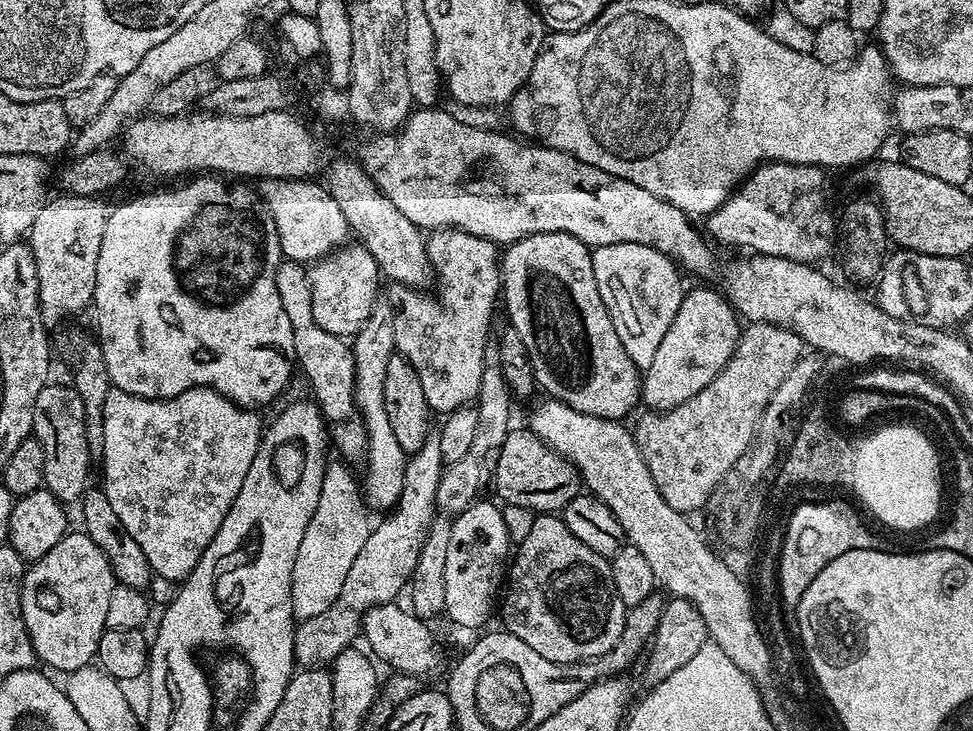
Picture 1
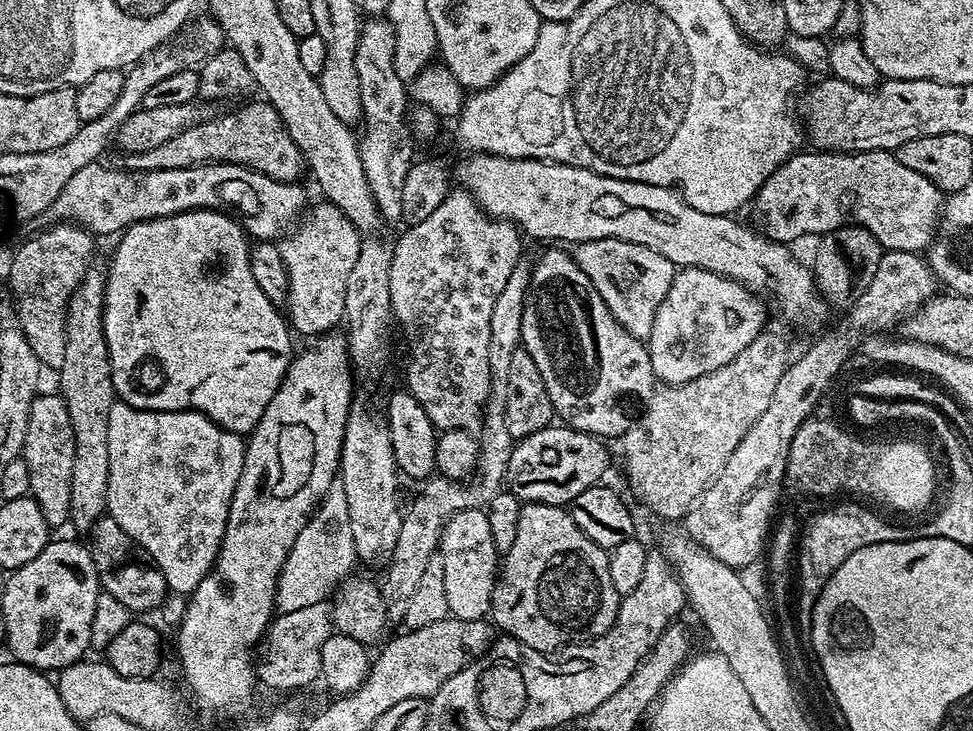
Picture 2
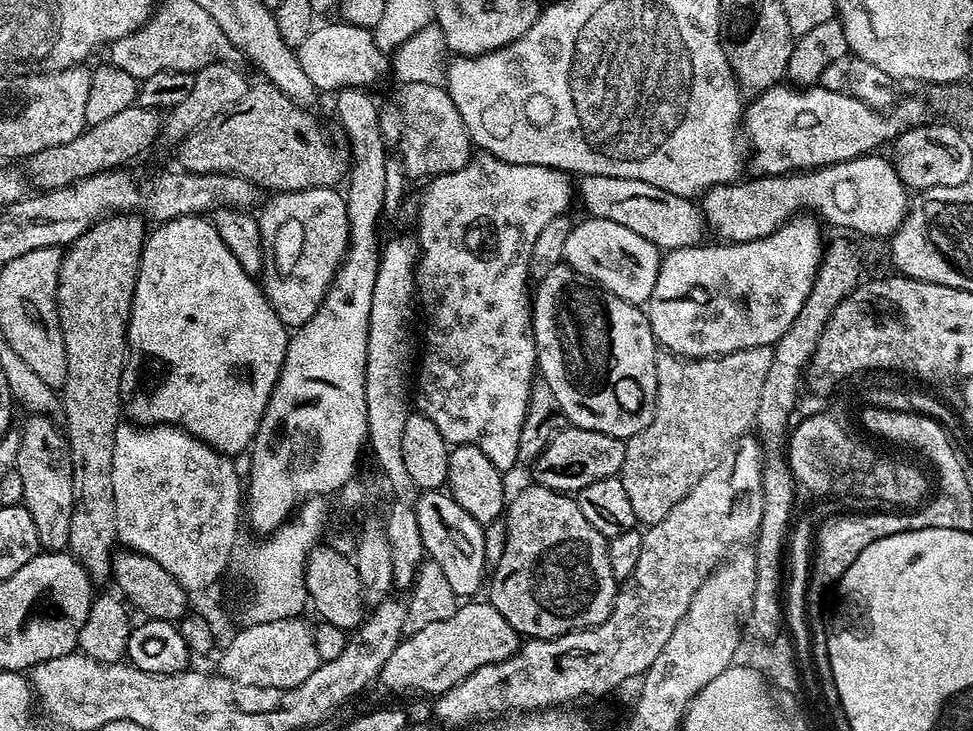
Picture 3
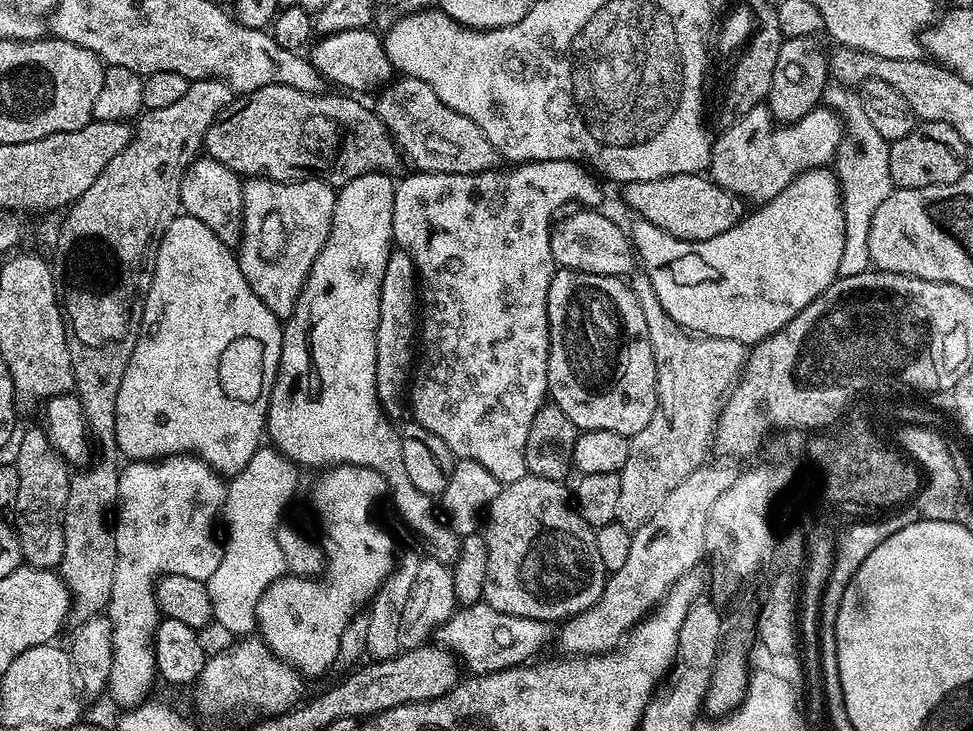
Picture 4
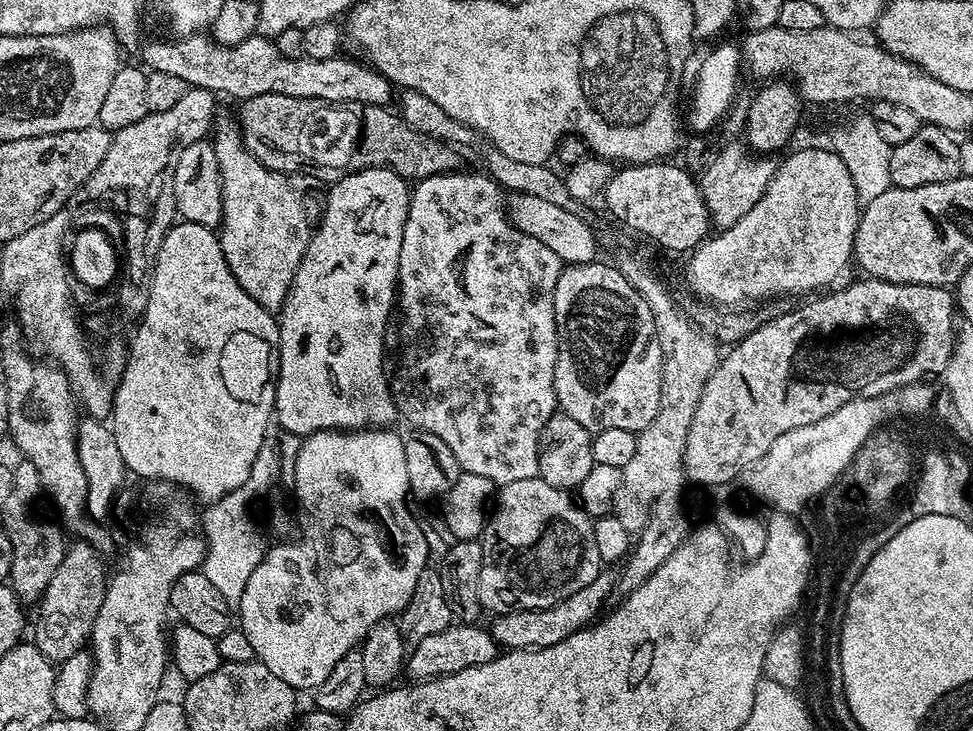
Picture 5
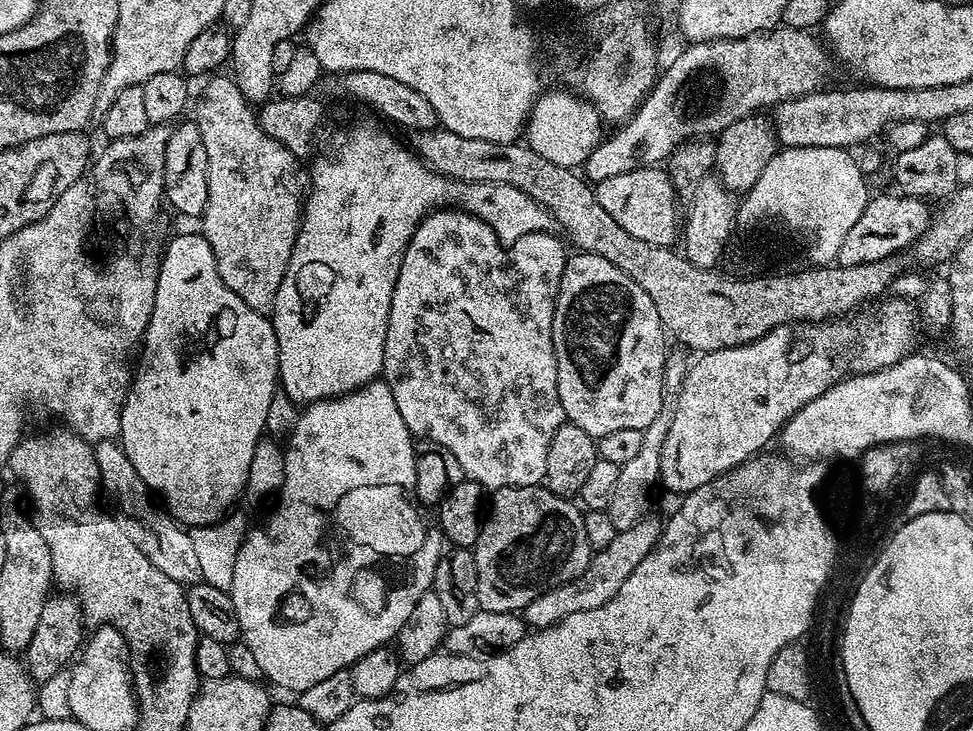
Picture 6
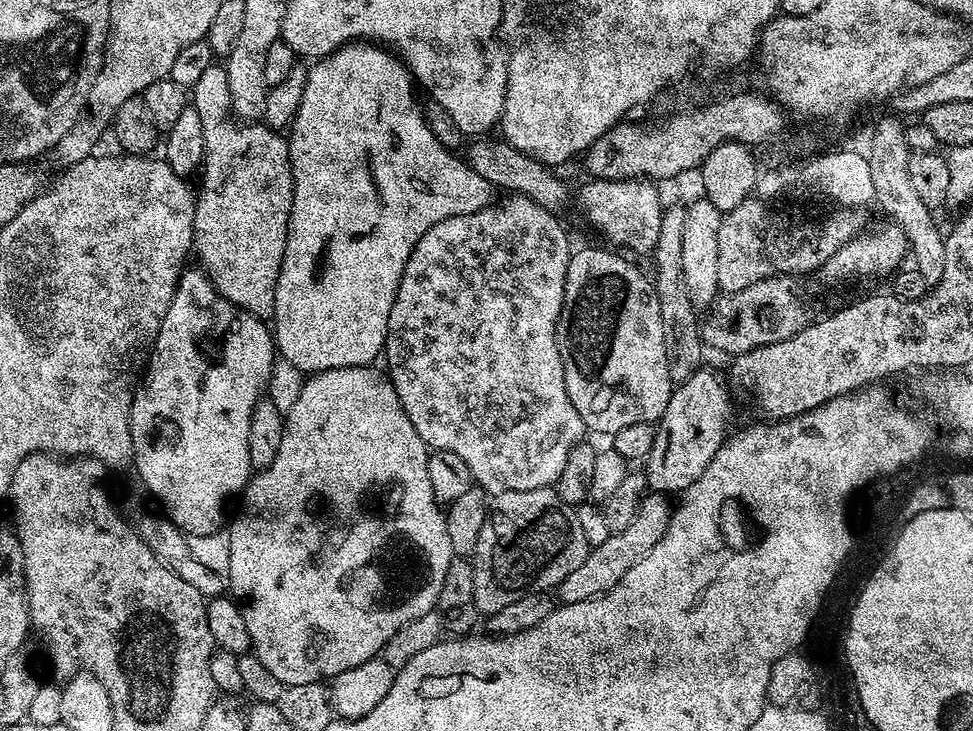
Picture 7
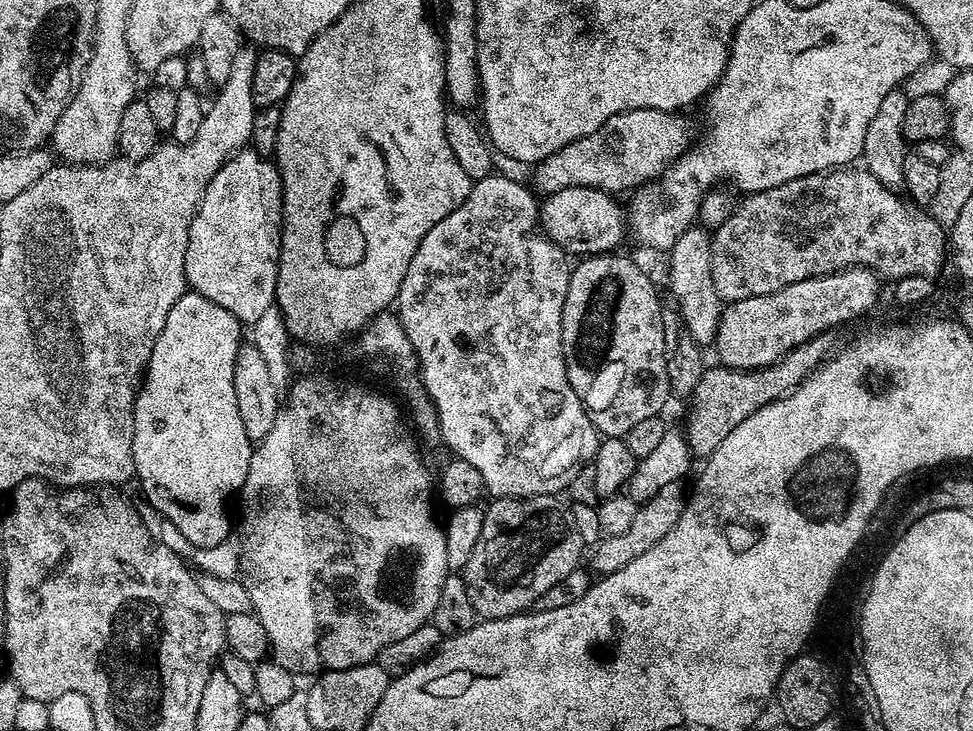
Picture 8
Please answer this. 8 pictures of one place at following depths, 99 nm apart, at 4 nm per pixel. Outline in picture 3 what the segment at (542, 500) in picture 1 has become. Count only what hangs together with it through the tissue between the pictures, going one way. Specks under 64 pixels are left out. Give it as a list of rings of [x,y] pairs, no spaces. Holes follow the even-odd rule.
[[[571,426],[561,427],[556,437],[542,450],[539,458],[532,461],[531,479],[546,485],[555,492],[574,494],[578,490],[582,490],[582,486],[590,486],[590,482],[619,476],[622,462],[626,458],[624,445],[625,441],[614,438],[610,434],[602,434],[598,430]]]

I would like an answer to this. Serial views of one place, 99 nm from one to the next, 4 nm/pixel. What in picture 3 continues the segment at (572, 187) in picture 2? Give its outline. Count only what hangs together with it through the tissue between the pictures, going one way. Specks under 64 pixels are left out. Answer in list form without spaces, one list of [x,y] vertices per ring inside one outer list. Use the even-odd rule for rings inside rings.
[[[586,176],[578,184],[578,200],[584,203],[588,216],[606,218],[610,222],[618,222],[618,226],[626,226],[626,230],[634,230],[634,234],[642,234],[651,244],[661,250],[673,248],[693,248],[705,239],[706,225],[703,215],[695,208],[691,199],[675,196],[666,190],[658,190],[658,186],[650,186],[650,182],[631,180],[630,178],[610,178],[609,176]]]

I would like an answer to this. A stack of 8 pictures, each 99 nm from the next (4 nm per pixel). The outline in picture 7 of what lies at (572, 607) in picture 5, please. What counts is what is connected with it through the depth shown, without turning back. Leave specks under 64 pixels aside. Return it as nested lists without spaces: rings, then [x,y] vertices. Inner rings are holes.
[[[649,491],[641,499],[638,510],[634,514],[634,522],[630,522],[630,526],[626,526],[626,530],[612,533],[606,538],[606,542],[602,542],[602,546],[591,549],[586,562],[582,562],[582,566],[578,566],[578,570],[574,570],[571,574],[566,574],[566,578],[562,578],[562,582],[554,590],[555,599],[560,604],[593,600],[594,597],[601,596],[603,592],[608,592],[614,586],[618,586],[618,582],[622,582],[622,574],[626,574],[626,570],[630,570],[630,566],[634,566],[634,562],[638,562],[643,556],[648,556],[650,550],[654,550],[654,546],[658,546],[662,534],[666,534],[666,526],[670,526],[670,518],[674,511],[673,505],[671,503],[668,505],[668,500],[667,495]]]

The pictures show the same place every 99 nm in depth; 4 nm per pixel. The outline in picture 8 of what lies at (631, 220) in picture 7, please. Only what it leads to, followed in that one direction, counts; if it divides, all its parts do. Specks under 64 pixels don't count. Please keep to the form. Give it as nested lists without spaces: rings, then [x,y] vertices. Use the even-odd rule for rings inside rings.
[[[571,188],[547,193],[540,204],[540,227],[545,236],[572,258],[612,254],[626,240],[626,212],[615,195],[597,188]]]

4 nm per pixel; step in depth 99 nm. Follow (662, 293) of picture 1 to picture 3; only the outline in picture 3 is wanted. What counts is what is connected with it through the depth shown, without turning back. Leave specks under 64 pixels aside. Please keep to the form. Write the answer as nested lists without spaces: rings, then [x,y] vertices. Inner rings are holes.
[[[597,216],[583,219],[564,236],[563,263],[578,274],[587,276],[593,284],[613,292],[618,298],[637,306],[647,305],[658,278],[661,249],[642,238],[642,234],[634,234],[634,230],[618,226],[618,222]]]

